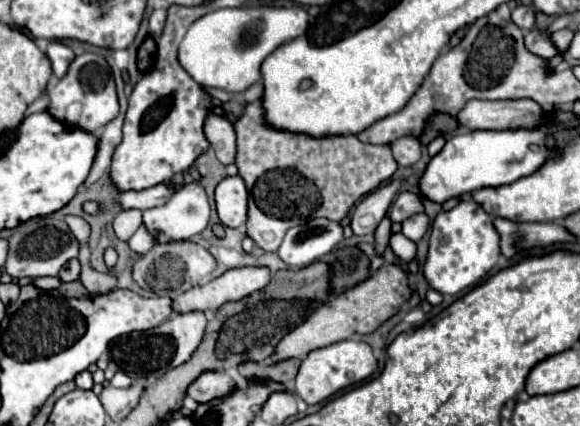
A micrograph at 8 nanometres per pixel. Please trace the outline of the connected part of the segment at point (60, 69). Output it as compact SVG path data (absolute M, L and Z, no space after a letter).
M50 41L48 45L48 51L46 51L50 63L52 63L52 71L58 79L62 79L70 67L70 63L74 61L76 53L72 51L70 45L62 43L62 41Z

